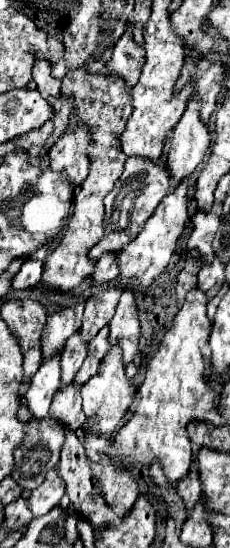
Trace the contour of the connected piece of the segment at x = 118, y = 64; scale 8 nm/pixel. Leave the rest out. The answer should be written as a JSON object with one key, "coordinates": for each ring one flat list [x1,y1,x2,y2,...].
{"coordinates":[[126,21,126,29,116,41,112,59,108,61,108,73,116,73,118,77,124,77,124,81,128,81,128,87,136,85,140,77,140,69,144,65,144,45,138,45,134,41,132,31,134,31,134,23]]}

